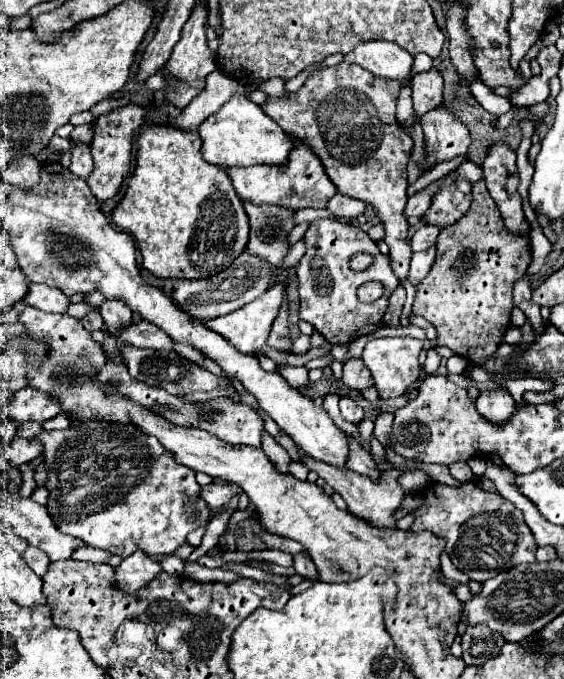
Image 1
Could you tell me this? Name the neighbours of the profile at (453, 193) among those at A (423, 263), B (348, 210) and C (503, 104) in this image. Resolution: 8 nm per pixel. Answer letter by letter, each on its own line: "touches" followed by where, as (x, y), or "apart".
A: apart
B: apart
C: apart

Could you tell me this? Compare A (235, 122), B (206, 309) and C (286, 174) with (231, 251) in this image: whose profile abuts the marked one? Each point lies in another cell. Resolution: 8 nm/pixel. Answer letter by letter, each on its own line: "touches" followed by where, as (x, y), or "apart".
A: touches (201, 154)
B: touches (216, 273)
C: touches (233, 186)

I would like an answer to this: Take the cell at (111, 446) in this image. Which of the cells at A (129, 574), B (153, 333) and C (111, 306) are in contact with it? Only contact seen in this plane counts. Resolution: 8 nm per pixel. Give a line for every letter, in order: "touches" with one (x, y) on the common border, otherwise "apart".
A: touches (143, 551)
B: apart
C: apart

